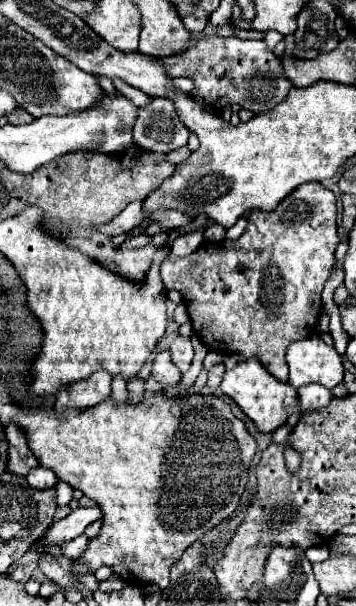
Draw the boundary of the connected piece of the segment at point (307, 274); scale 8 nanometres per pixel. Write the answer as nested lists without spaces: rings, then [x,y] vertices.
[[[309,183],[309,185],[301,185],[301,189],[295,189],[277,209],[277,213],[273,213],[273,217],[265,217],[265,213],[261,211],[251,211],[249,213],[249,219],[247,219],[247,229],[245,233],[239,237],[239,241],[233,241],[233,243],[223,243],[223,245],[215,245],[215,247],[201,247],[197,249],[195,253],[191,253],[189,257],[183,257],[183,259],[175,259],[173,255],[163,261],[161,265],[161,279],[163,279],[163,285],[165,289],[177,289],[181,295],[183,295],[183,301],[187,305],[187,311],[189,311],[189,317],[191,317],[191,325],[195,329],[195,335],[199,335],[199,339],[203,341],[203,345],[209,349],[209,351],[219,351],[219,353],[237,353],[241,355],[241,359],[259,359],[261,365],[273,375],[277,377],[279,381],[287,381],[287,375],[289,375],[289,369],[287,369],[287,363],[285,363],[285,351],[287,351],[287,345],[291,341],[299,341],[299,339],[305,339],[305,337],[311,337],[317,333],[317,321],[319,321],[319,315],[321,315],[321,291],[323,291],[323,285],[331,273],[331,267],[333,267],[333,261],[335,261],[335,249],[339,245],[339,237],[337,237],[337,223],[335,223],[335,217],[337,217],[337,205],[335,205],[335,195],[325,189],[321,183]]]

